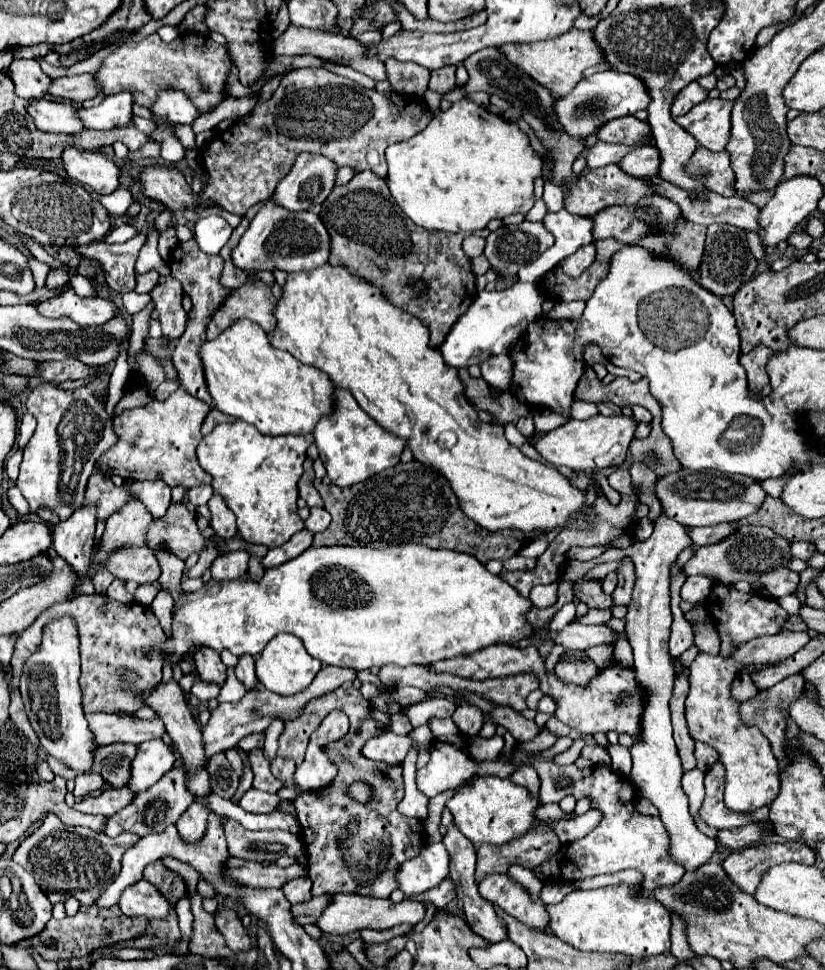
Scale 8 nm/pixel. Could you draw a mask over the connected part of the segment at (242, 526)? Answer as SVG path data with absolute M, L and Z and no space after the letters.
M236 420L232 424L218 424L198 444L198 464L212 476L210 486L214 494L222 496L226 506L236 514L238 534L246 542L274 548L282 546L304 528L296 506L296 484L302 476L306 450L312 442L312 434L266 436L254 426Z

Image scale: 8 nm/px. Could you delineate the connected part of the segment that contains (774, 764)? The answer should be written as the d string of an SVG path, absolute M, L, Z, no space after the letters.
M780 632L774 636L762 636L754 638L750 642L744 642L738 646L728 658L724 656L710 656L700 652L694 662L690 664L690 692L686 696L686 722L688 732L694 740L700 740L704 744L710 744L724 764L726 776L726 790L724 790L724 804L732 812L756 812L762 806L772 804L772 800L780 792L780 766L776 756L772 754L768 738L760 732L758 726L744 724L740 718L740 702L736 702L730 694L732 680L736 678L738 670L746 664L764 664L764 662L778 662L788 656L792 656L800 646L808 642L806 632Z

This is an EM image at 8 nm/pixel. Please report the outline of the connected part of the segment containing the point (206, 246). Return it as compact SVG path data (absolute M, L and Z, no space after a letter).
M220 216L198 218L194 222L194 240L198 242L200 250L206 254L218 254L222 246L228 242L232 228Z

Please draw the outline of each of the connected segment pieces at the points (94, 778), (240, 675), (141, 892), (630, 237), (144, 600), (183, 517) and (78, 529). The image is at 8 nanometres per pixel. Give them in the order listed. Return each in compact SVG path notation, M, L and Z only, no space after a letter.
M98 773L79 775L75 778L75 782L77 782L77 785L80 785L80 800L84 795L101 789L105 783L102 776Z
M240 658L236 666L236 678L244 684L246 690L256 688L256 676L254 676L254 660L252 658Z
M144 880L124 890L118 900L118 906L126 916L146 916L146 918L168 916L168 902L164 902L164 898L156 894L156 888Z
M650 194L640 198L634 206L608 206L592 216L588 216L592 220L592 236L594 240L602 240L602 238L616 238L622 244L632 244L636 240L640 240L640 236L644 234L652 234L656 230L662 230L664 222L674 222L680 216L680 210L674 202L670 202L664 196L658 194Z
M152 582L152 584L144 584L144 586L138 586L138 590L134 592L134 600L142 606L150 606L154 596L160 592L160 582Z
M184 502L170 504L168 512L154 520L146 530L146 546L152 550L168 550L180 560L186 560L192 552L200 552L206 540L202 538L194 514Z
M80 508L72 514L72 518L56 524L54 532L54 548L60 558L72 568L78 576L78 586L72 590L72 598L80 594L92 594L94 586L88 580L92 546L94 546L94 528L96 528L96 510Z

